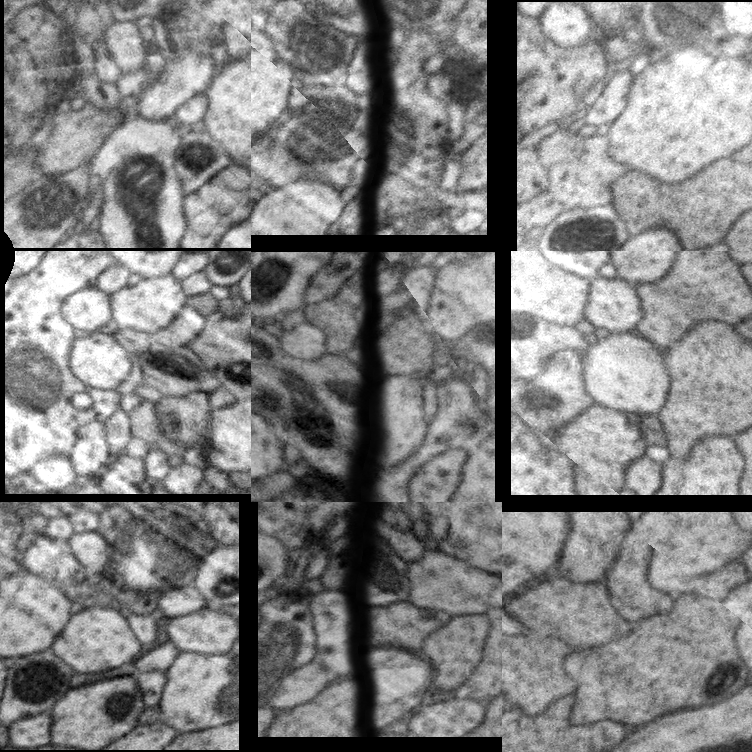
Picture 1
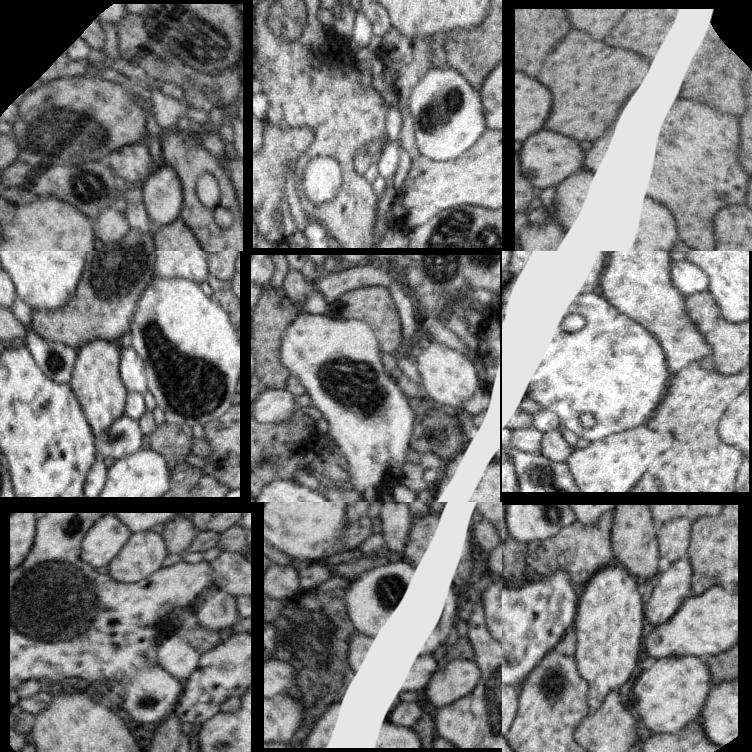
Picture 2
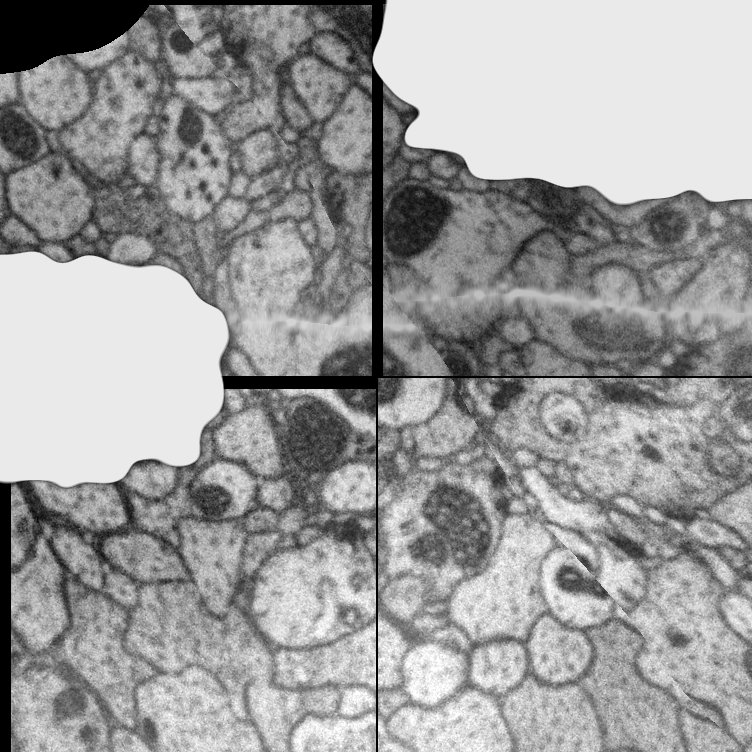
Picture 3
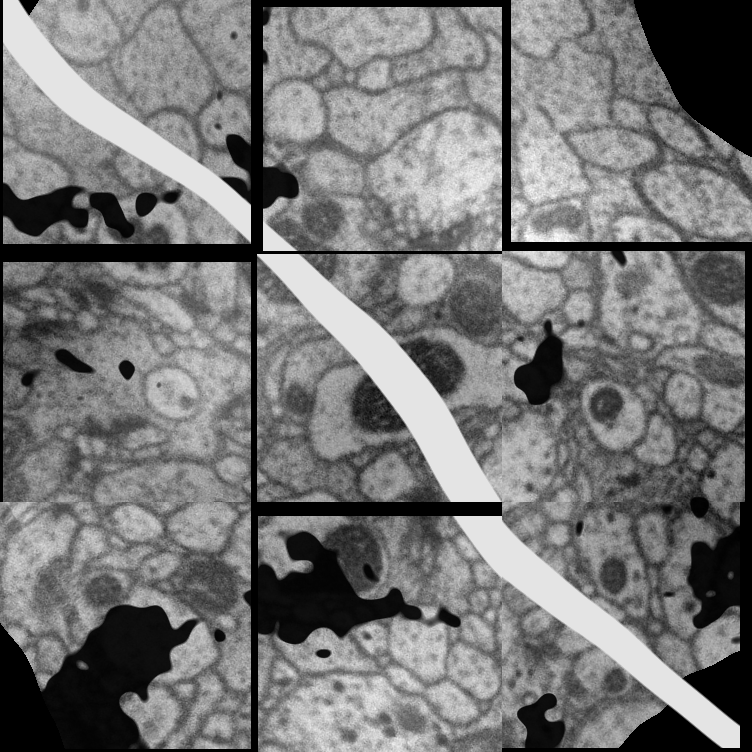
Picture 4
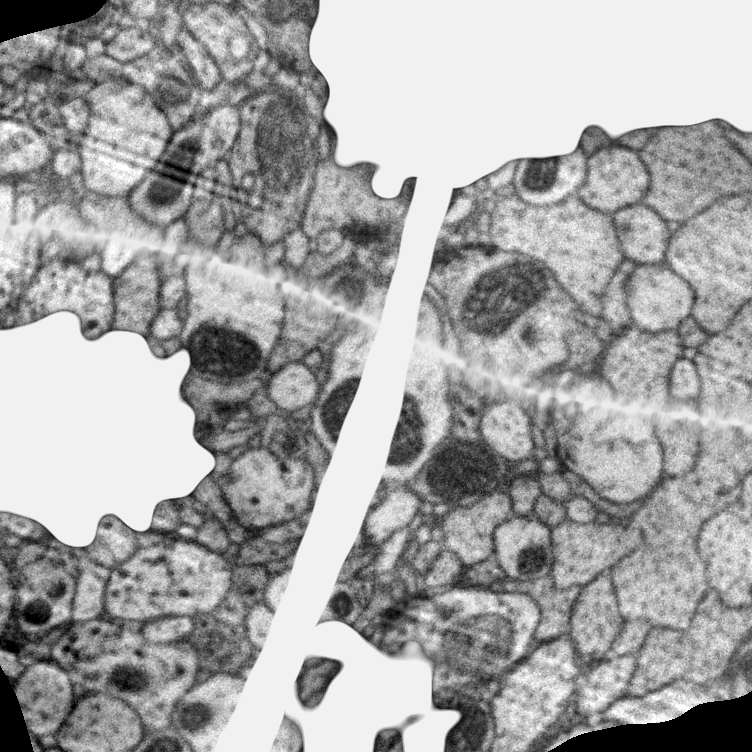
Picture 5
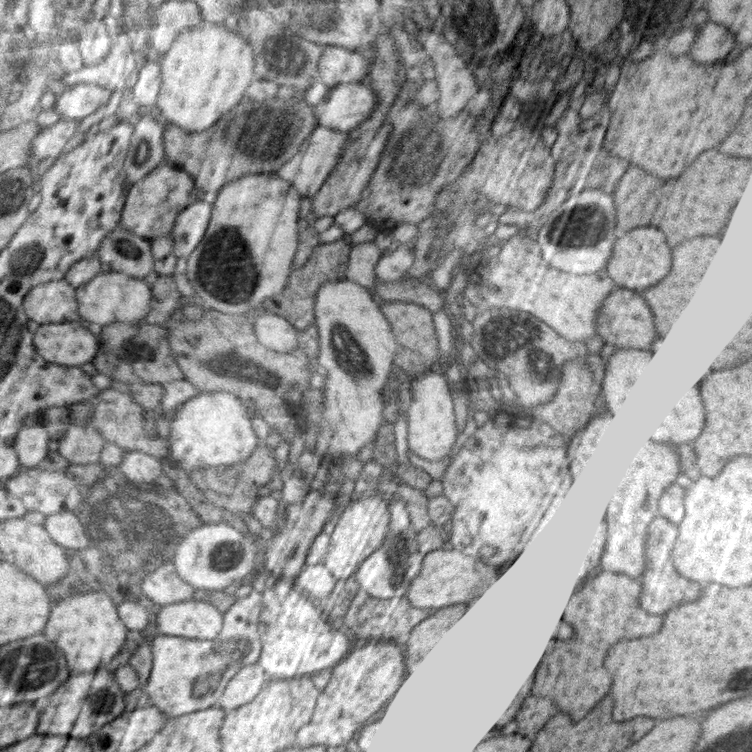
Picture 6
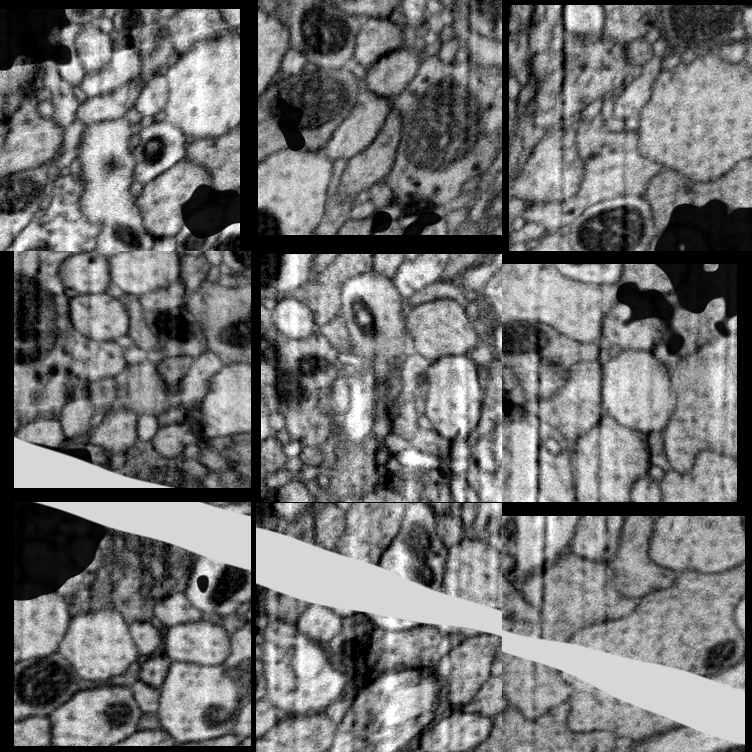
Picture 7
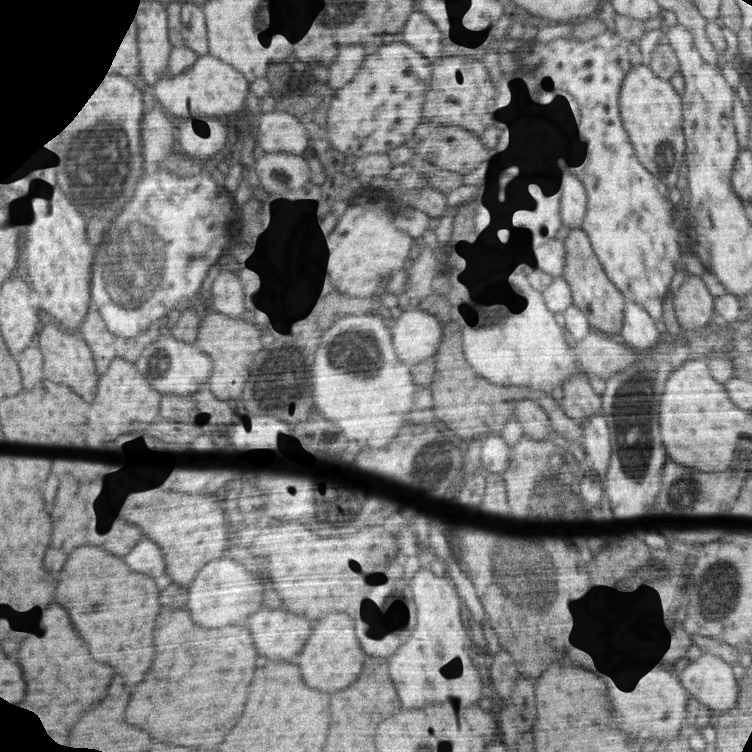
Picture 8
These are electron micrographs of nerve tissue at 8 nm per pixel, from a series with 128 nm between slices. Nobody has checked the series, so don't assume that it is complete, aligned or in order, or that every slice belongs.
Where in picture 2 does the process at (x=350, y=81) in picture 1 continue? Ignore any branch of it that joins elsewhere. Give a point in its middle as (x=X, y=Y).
(x=132, y=162)

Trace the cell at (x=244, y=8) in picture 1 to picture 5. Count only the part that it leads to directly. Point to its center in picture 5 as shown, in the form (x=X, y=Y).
(x=9, y=147)

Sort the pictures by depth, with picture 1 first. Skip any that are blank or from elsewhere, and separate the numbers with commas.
1, 7, 6, 2, 4, 3, 5, 8

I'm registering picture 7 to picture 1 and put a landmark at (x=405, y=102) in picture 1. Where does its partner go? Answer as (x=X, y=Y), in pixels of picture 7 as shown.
(x=478, y=89)

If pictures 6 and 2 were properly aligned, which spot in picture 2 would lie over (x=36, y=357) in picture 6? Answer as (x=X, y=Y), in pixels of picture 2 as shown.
(x=123, y=589)

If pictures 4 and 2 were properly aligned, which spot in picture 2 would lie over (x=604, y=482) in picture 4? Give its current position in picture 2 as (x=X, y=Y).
(x=317, y=608)

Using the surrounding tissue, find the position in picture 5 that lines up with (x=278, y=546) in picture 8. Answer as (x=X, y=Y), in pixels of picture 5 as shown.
(x=591, y=294)

